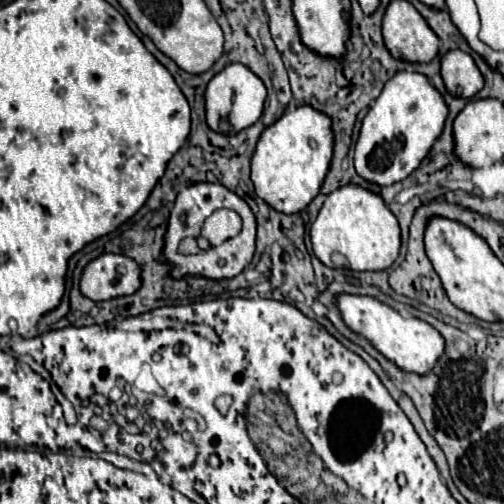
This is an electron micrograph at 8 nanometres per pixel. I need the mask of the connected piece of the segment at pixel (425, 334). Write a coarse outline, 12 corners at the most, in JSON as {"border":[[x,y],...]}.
{"border":[[339,294],[349,330],[403,372],[427,376],[445,338],[373,296]]}

